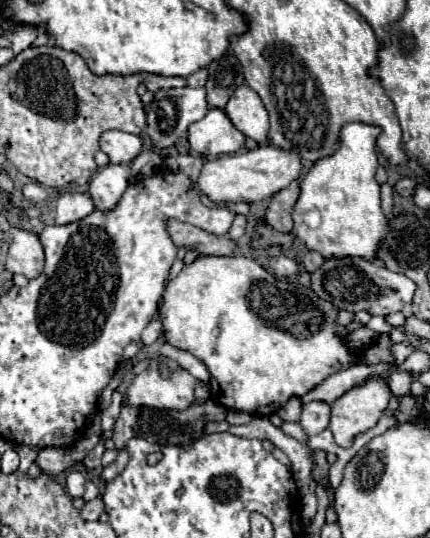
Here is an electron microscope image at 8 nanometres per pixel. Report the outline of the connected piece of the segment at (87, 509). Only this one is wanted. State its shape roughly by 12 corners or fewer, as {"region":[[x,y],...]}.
{"region":[[101,497],[85,503],[81,517],[97,521],[103,513]]}

